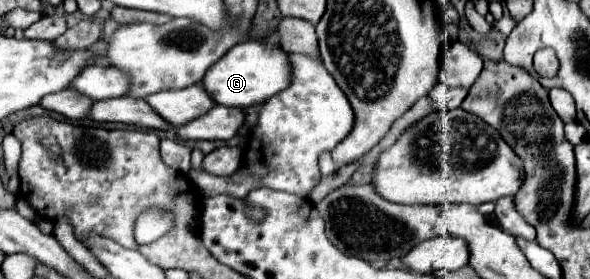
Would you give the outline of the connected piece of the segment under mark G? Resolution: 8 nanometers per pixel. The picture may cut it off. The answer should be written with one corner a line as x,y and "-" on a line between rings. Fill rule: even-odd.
245,40
235,44
211,70
207,70
207,78
203,78
201,86
213,98
215,104
223,104
229,108
249,108
253,104
263,104
267,98
275,96
289,86
289,62
287,52
281,48
273,48
261,40

